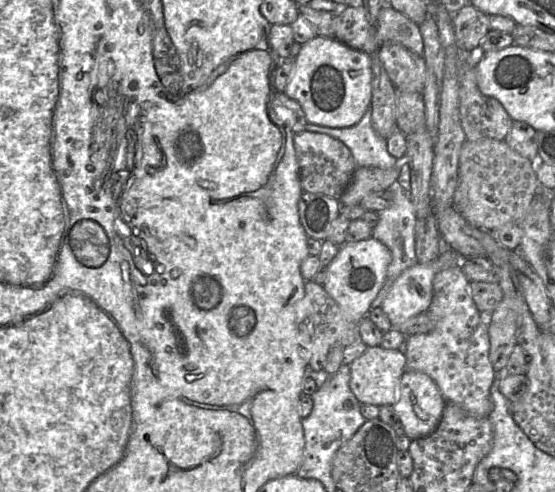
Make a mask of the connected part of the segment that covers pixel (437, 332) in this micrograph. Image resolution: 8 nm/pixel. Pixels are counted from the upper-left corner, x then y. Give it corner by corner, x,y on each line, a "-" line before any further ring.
457,263
440,270
435,275
432,301
427,312
437,318
436,325
428,333
418,333
406,338
402,352
406,358
406,370
427,374
437,384
446,403
456,404
470,415
481,418
489,417
492,412
491,387
496,377
496,371
489,359
488,326
484,323
481,312
471,297
469,284
470,282

